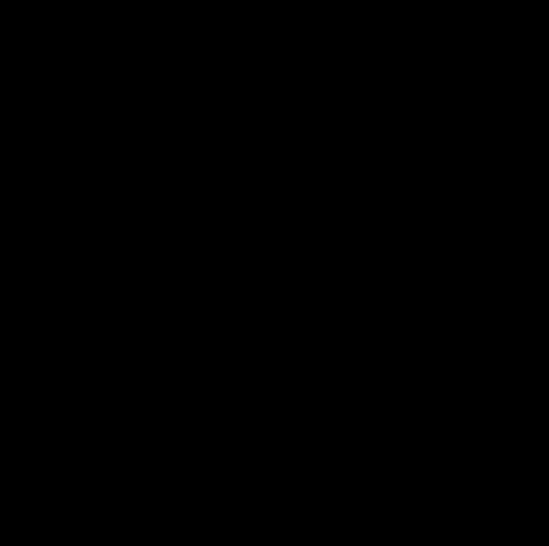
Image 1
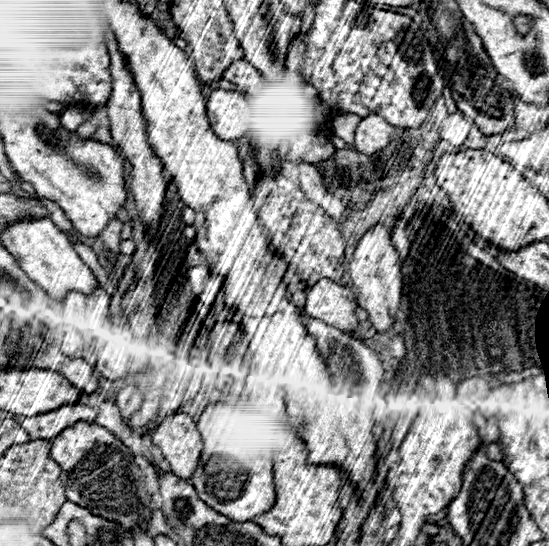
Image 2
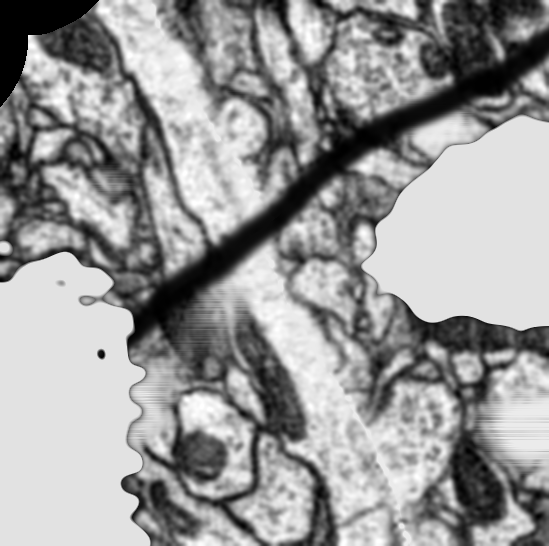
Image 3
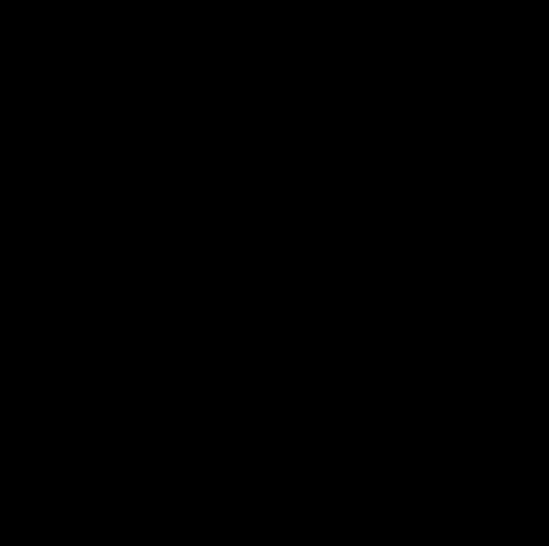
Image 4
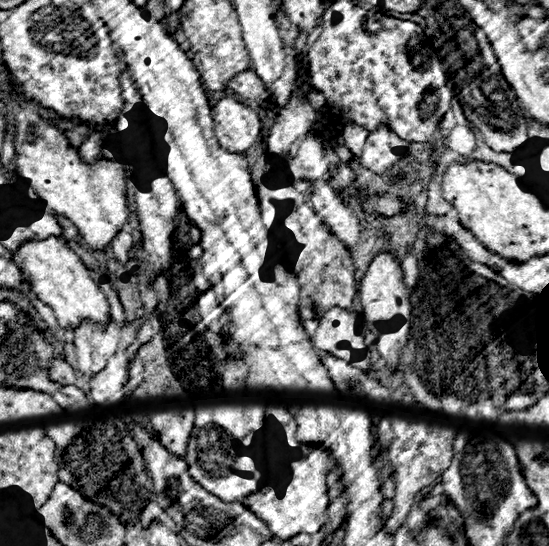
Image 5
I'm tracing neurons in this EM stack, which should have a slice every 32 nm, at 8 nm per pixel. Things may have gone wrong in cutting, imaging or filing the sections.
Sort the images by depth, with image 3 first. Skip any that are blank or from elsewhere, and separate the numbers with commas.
3, 5, 2

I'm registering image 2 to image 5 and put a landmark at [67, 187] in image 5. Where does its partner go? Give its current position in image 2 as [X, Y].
[59, 174]

